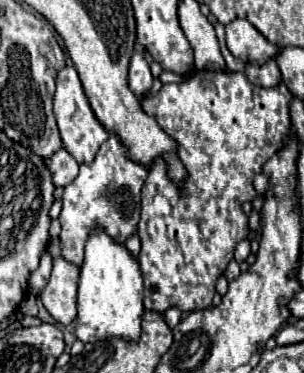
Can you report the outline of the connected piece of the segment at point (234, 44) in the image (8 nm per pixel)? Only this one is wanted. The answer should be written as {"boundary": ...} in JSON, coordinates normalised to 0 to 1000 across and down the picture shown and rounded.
{"boundary":[[[770,51],[743,62],[737,78],[750,137],[816,174],[862,174],[875,153],[914,142],[914,126],[888,121],[809,51]]]}

